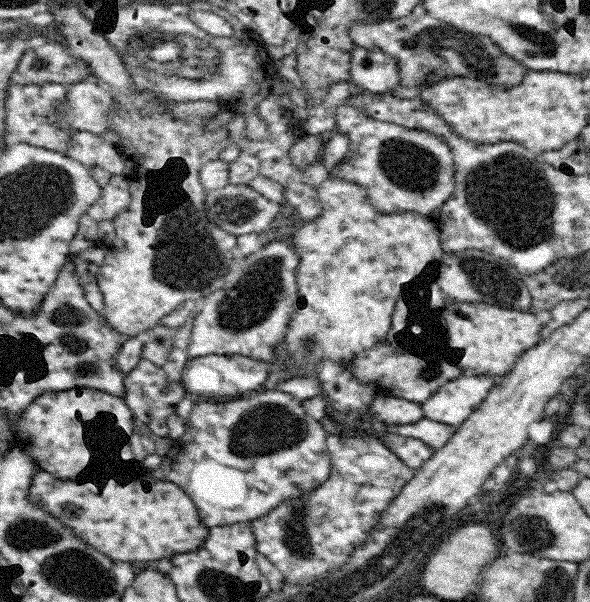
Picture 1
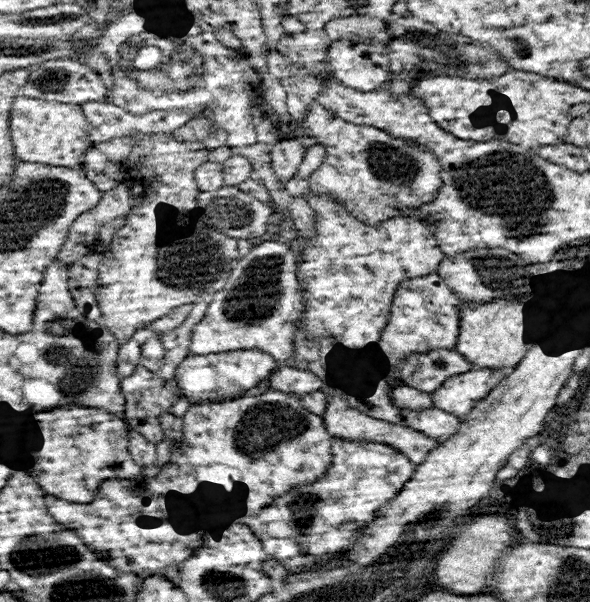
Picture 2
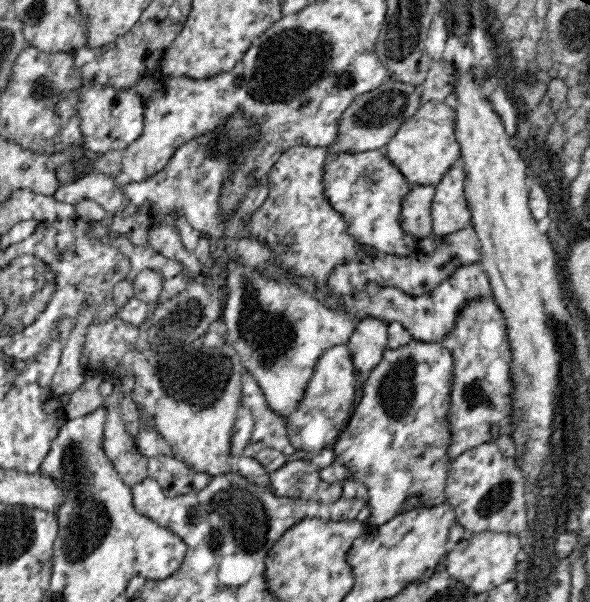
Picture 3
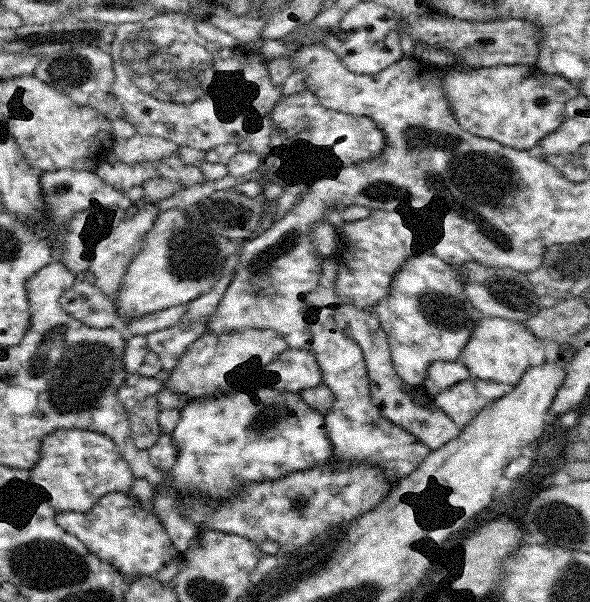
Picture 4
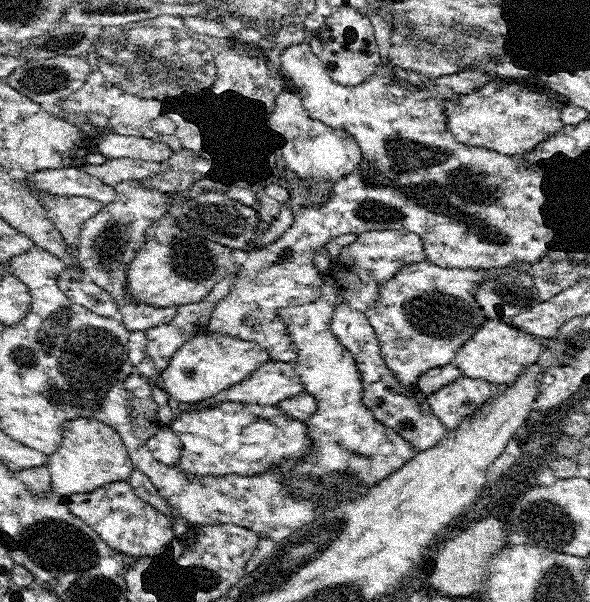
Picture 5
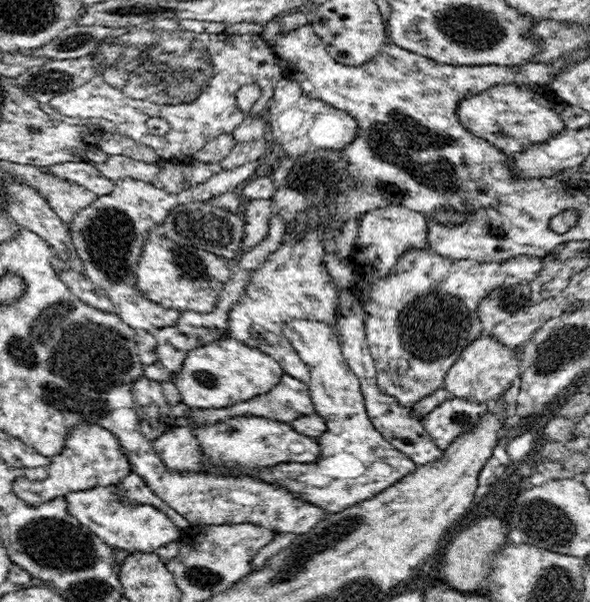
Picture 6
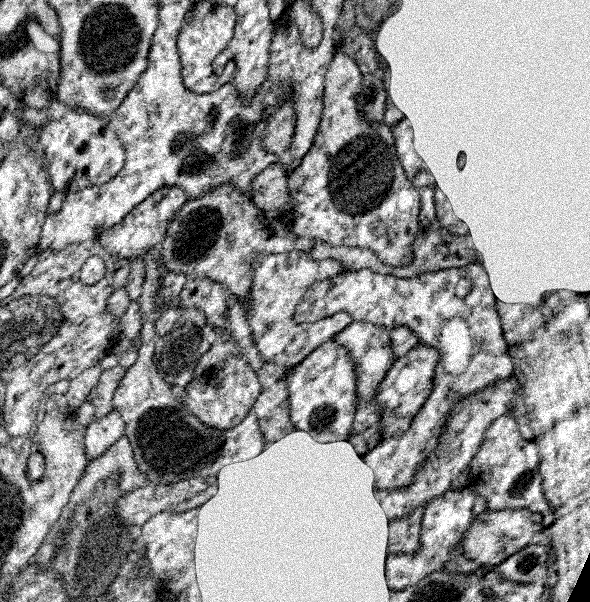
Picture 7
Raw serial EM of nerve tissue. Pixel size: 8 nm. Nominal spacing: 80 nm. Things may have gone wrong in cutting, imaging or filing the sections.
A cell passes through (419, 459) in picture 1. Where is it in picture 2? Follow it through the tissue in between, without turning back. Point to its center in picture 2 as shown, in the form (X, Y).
(343, 422)

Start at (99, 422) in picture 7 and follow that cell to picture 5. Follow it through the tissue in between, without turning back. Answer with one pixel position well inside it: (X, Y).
(71, 182)

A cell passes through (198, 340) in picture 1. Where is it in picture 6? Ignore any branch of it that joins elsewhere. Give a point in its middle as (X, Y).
(416, 148)

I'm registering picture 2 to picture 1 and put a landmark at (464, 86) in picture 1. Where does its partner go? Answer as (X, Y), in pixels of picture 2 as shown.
(446, 87)

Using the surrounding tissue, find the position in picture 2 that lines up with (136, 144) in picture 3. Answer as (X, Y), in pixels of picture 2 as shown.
(351, 90)

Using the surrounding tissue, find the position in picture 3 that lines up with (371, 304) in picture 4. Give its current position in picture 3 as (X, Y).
(336, 238)

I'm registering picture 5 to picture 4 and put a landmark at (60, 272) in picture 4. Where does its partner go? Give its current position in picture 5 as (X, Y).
(55, 257)

